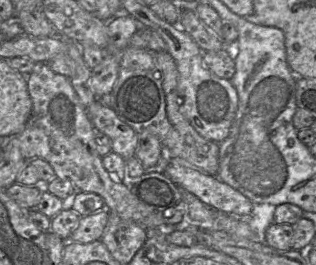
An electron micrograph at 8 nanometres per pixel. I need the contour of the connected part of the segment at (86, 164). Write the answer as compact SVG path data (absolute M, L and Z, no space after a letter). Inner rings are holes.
M37 63L27 77L28 92L32 99L32 111L24 129L16 136L20 141L23 157L44 159L54 169L55 176L69 179L80 192L95 193L105 201L105 210L139 224L140 203L130 191L127 181L122 182L104 167L96 150L96 130L81 103L71 80L55 73L47 63Z

